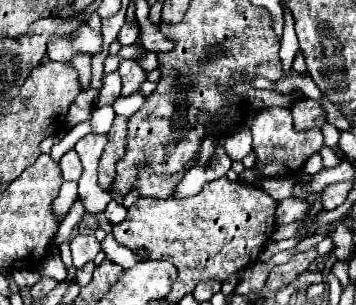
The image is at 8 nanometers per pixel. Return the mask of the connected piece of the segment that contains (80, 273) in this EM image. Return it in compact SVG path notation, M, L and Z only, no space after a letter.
M90 261L82 268L77 269L76 282L78 282L80 287L89 284L90 280L92 279L94 269L95 265L93 261Z

